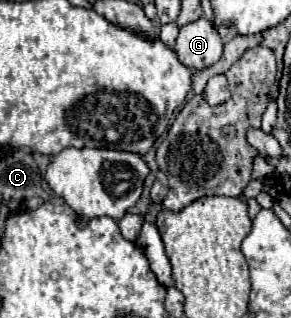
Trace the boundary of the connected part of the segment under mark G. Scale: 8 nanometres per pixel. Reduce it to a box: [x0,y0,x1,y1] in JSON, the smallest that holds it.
[176,16,222,70]

